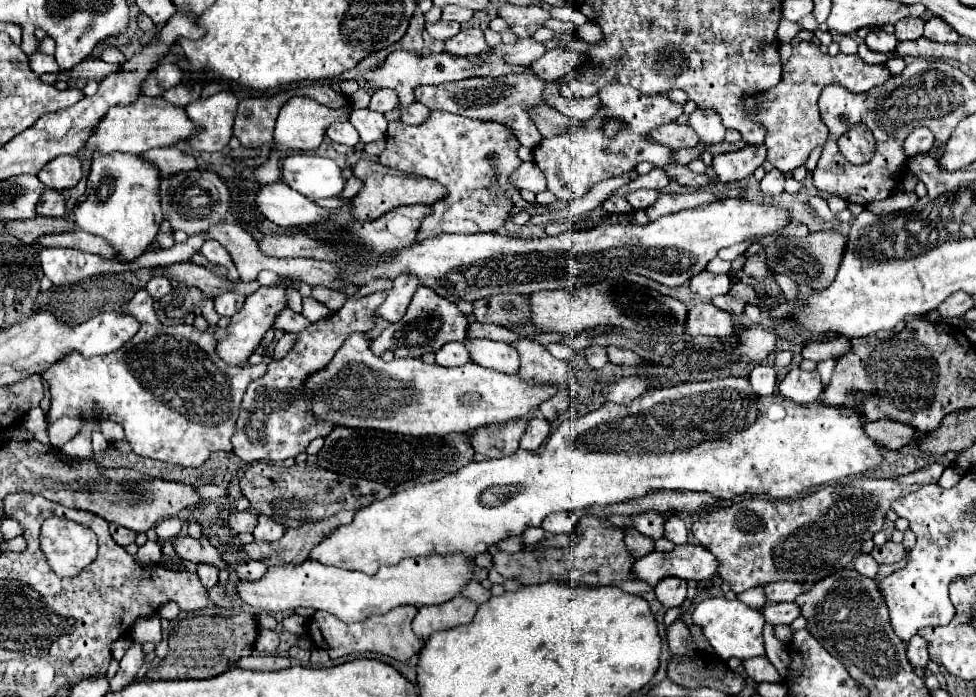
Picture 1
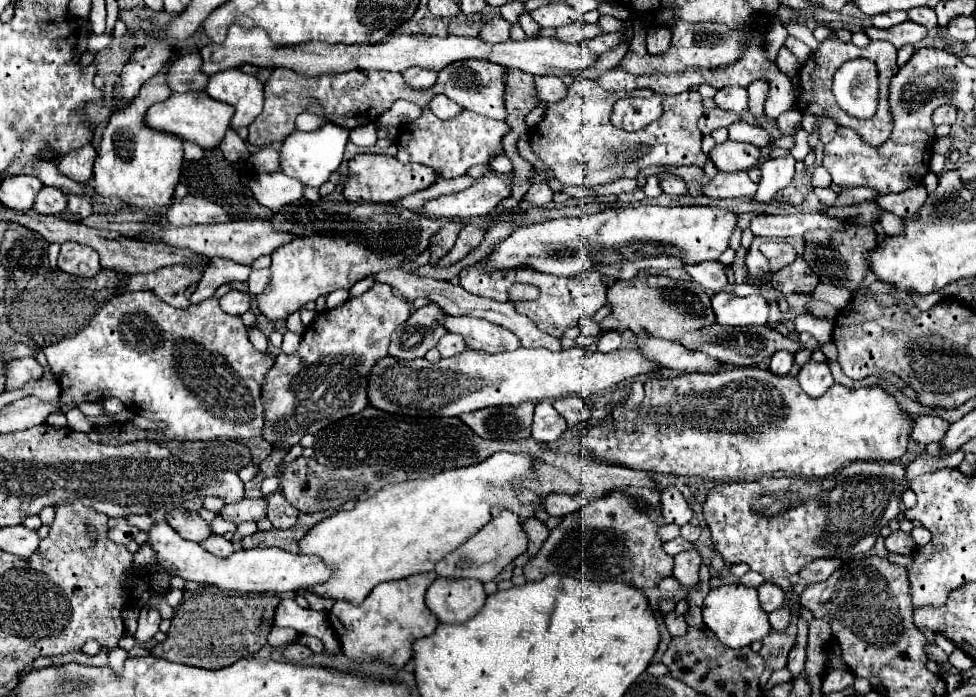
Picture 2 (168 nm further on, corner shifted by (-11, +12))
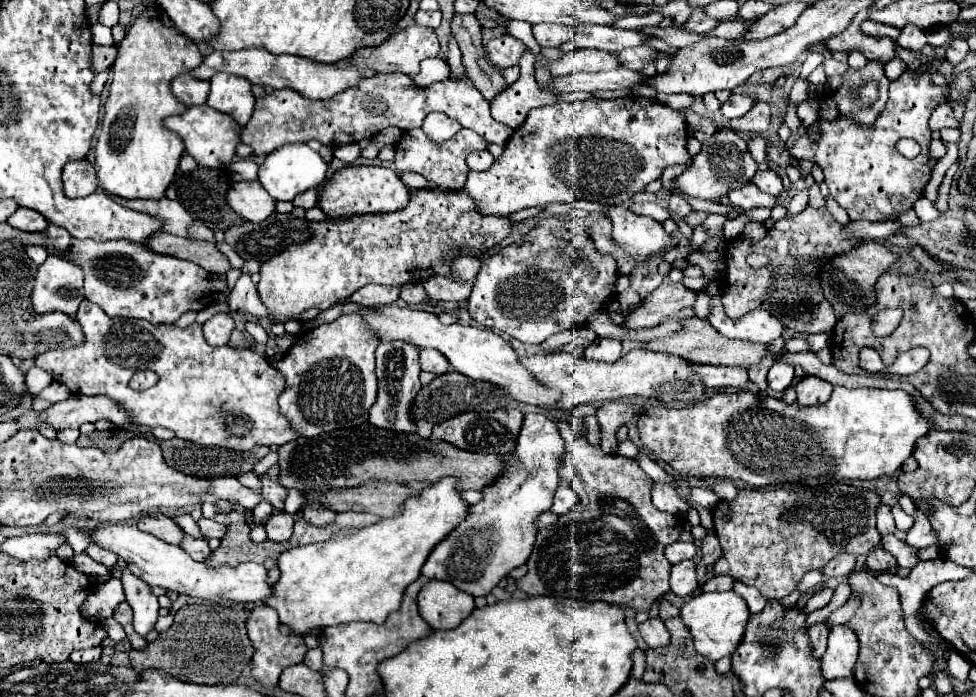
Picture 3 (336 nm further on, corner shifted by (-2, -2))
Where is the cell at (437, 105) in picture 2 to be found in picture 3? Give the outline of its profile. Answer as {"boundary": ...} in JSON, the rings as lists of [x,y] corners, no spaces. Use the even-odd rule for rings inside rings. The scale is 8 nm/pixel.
{"boundary":[[[430,113],[426,119],[424,119],[424,125],[422,125],[424,133],[432,139],[432,141],[446,141],[450,139],[452,135],[456,135],[462,125],[456,121],[456,119],[450,119],[448,115],[442,115],[442,113]]]}

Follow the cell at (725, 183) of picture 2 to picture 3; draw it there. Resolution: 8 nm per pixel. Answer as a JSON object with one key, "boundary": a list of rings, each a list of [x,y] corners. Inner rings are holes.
{"boundary":[[[748,183],[742,189],[730,191],[728,201],[730,201],[730,205],[738,205],[738,207],[744,207],[744,209],[754,209],[754,207],[768,207],[768,209],[772,209],[774,205],[780,203],[780,197],[766,195],[754,183]]]}

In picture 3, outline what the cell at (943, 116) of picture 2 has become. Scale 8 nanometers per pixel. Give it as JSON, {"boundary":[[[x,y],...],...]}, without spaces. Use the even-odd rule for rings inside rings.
{"boundary":[[[950,103],[938,105],[938,107],[934,109],[932,117],[930,117],[930,129],[932,129],[932,131],[940,131],[940,129],[944,129],[944,127],[954,127],[954,129],[960,127],[960,121],[954,117]]]}

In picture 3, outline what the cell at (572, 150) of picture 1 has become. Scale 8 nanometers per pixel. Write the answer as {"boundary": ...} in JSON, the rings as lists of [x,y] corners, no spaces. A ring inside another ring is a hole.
{"boundary":[[[626,95],[622,99],[590,99],[590,101],[558,101],[554,105],[536,107],[530,111],[522,127],[508,139],[502,155],[486,171],[468,171],[464,191],[474,197],[482,215],[510,215],[528,207],[550,203],[574,203],[578,199],[618,205],[634,193],[656,181],[664,167],[690,163],[686,149],[688,125],[684,113],[648,97]]]}

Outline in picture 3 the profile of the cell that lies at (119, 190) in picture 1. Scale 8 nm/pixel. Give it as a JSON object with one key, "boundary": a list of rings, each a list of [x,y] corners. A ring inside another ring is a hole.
{"boundary":[[[146,7],[138,19],[132,23],[128,29],[126,39],[118,47],[120,55],[116,63],[112,65],[112,83],[110,83],[110,95],[104,105],[104,121],[102,121],[102,131],[96,143],[96,173],[98,173],[98,183],[100,189],[118,195],[124,199],[160,199],[164,197],[166,187],[170,185],[180,157],[184,153],[184,143],[174,135],[174,131],[166,131],[162,127],[162,119],[170,115],[180,115],[186,111],[184,103],[178,103],[170,91],[172,79],[176,79],[182,73],[188,73],[202,63],[202,55],[198,47],[186,39],[182,33],[176,31],[176,27],[170,23],[166,11],[162,7]]]}

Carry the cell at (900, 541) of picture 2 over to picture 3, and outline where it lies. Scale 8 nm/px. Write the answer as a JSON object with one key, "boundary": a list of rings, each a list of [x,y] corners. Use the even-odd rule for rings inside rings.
{"boundary":[[[876,547],[874,551],[870,551],[866,563],[868,563],[868,569],[870,569],[872,573],[888,571],[888,569],[894,569],[894,567],[896,567],[896,559],[894,559],[888,551],[884,551],[882,547]]]}

